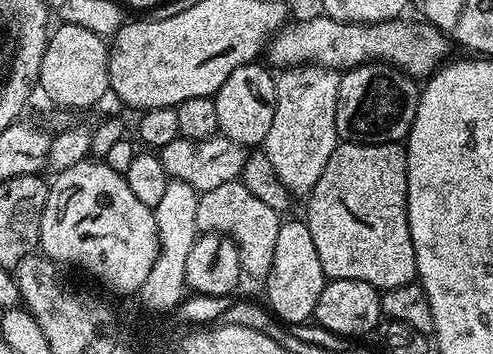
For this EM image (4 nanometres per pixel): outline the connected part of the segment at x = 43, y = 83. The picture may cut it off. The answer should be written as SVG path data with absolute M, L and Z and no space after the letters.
M59 24L46 42L44 59L40 59L37 88L54 105L62 109L90 109L102 96L110 93L110 50L107 38L88 31L88 27Z

